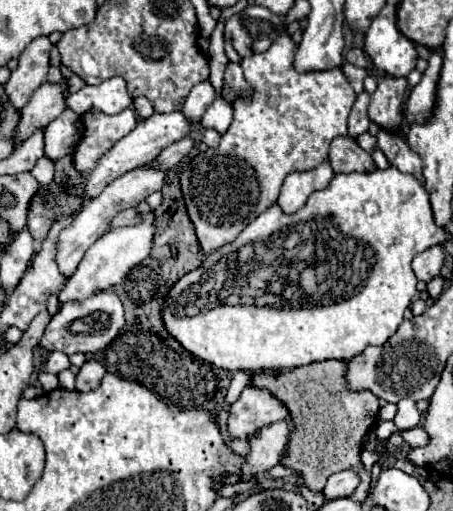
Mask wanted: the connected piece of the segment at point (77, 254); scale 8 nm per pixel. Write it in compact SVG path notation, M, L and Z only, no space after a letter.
M157 164L155 166L139 166L127 174L123 174L121 178L113 180L97 198L91 200L91 204L75 216L73 224L65 230L61 230L59 234L59 250L57 250L57 264L59 264L59 270L61 274L65 276L71 276L77 268L77 264L81 262L83 254L87 252L87 248L97 242L97 238L101 238L107 230L109 230L109 224L113 220L113 216L129 206L137 206L139 202L143 202L151 192L159 192L163 186L167 184L167 170L159 168Z

